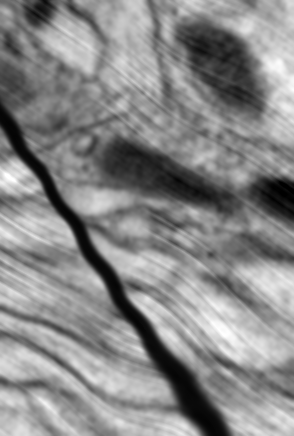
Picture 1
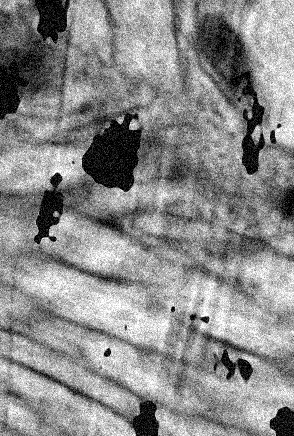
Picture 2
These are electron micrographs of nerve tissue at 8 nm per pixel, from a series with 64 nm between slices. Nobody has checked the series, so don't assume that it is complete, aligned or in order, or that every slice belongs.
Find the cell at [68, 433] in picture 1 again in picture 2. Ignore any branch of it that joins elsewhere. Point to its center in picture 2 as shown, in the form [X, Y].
[20, 420]

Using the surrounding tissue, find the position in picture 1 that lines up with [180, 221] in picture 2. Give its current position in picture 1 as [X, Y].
[168, 226]

